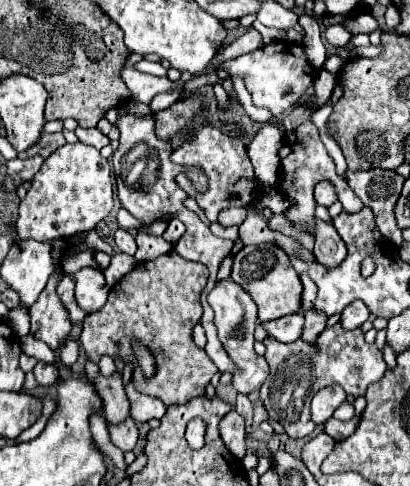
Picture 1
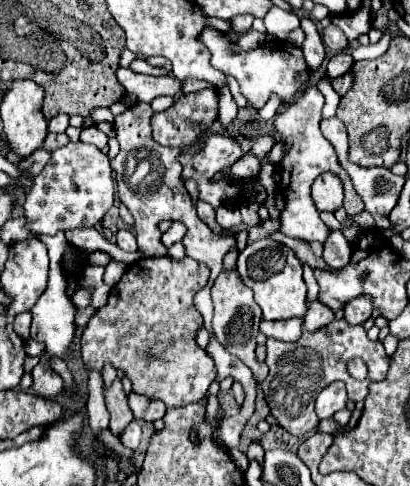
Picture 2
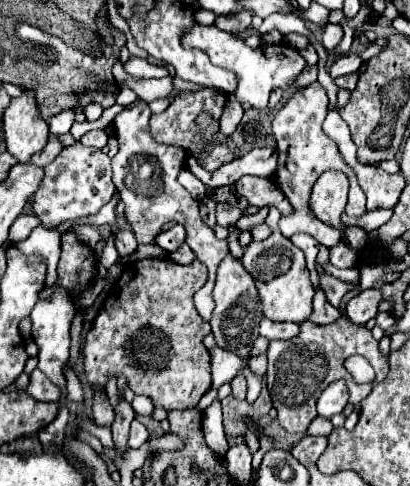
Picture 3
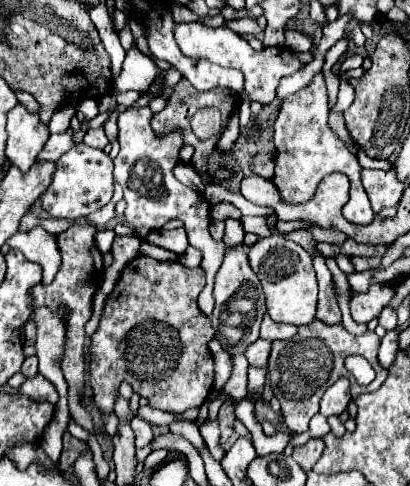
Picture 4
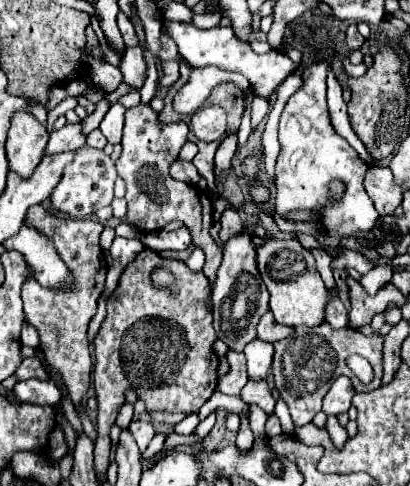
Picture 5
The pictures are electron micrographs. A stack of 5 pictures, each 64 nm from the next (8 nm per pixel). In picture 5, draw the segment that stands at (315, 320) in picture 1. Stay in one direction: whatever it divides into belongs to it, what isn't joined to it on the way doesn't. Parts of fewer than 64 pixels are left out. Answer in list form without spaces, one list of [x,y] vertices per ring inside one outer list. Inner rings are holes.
[[[312,248],[310,252],[312,252],[314,258],[316,258],[316,268],[318,268],[318,272],[322,274],[322,280],[324,280],[326,284],[328,284],[328,280],[334,280],[332,268],[330,268],[330,262],[332,262],[330,254],[324,252],[324,250],[320,250],[320,248]],[[334,298],[328,306],[326,306],[326,322],[332,326],[332,328],[344,328],[348,326],[348,310],[344,306],[342,300]]]

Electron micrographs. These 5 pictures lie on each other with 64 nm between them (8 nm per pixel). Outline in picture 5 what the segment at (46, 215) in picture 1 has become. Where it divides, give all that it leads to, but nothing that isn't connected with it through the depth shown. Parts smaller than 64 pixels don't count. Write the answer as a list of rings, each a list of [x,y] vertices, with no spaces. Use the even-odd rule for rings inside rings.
[[[82,146],[76,150],[76,158],[70,166],[66,166],[60,184],[52,192],[52,204],[70,214],[72,218],[88,218],[96,214],[100,208],[108,206],[114,200],[114,180],[116,180],[116,166],[102,150]]]

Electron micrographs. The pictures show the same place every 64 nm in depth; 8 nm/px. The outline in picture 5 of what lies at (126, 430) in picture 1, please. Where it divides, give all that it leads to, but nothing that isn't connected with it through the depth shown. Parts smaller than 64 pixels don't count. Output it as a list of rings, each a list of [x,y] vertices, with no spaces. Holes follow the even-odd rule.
[[[132,420],[130,422],[130,432],[132,432],[132,436],[134,436],[140,452],[144,452],[148,448],[152,436],[154,436],[152,424],[150,422],[144,422],[144,420]]]

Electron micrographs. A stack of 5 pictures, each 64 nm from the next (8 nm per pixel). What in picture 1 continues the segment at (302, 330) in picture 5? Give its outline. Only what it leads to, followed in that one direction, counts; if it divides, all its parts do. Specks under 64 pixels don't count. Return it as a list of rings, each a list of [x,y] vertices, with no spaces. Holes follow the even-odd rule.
[[[340,322],[324,328],[324,332],[316,338],[316,344],[304,344],[300,338],[292,344],[282,344],[268,336],[264,346],[264,358],[270,366],[270,376],[260,388],[260,400],[264,402],[270,418],[280,422],[290,438],[304,438],[316,428],[316,424],[312,424],[308,404],[318,390],[330,384],[340,384],[348,396],[358,398],[366,394],[368,384],[382,380],[384,372],[388,370],[376,344],[368,344],[360,328],[344,330]]]

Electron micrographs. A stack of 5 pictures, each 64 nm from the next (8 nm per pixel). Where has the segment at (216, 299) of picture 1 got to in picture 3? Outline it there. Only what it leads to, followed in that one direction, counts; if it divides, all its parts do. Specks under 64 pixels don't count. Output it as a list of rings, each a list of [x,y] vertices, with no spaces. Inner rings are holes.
[[[232,254],[222,260],[214,284],[214,314],[210,320],[212,334],[216,338],[216,344],[224,350],[234,352],[240,358],[250,356],[252,342],[258,338],[258,326],[262,320],[262,308],[260,308],[260,298],[256,292],[256,284],[246,268],[242,268],[242,260],[234,258]]]

